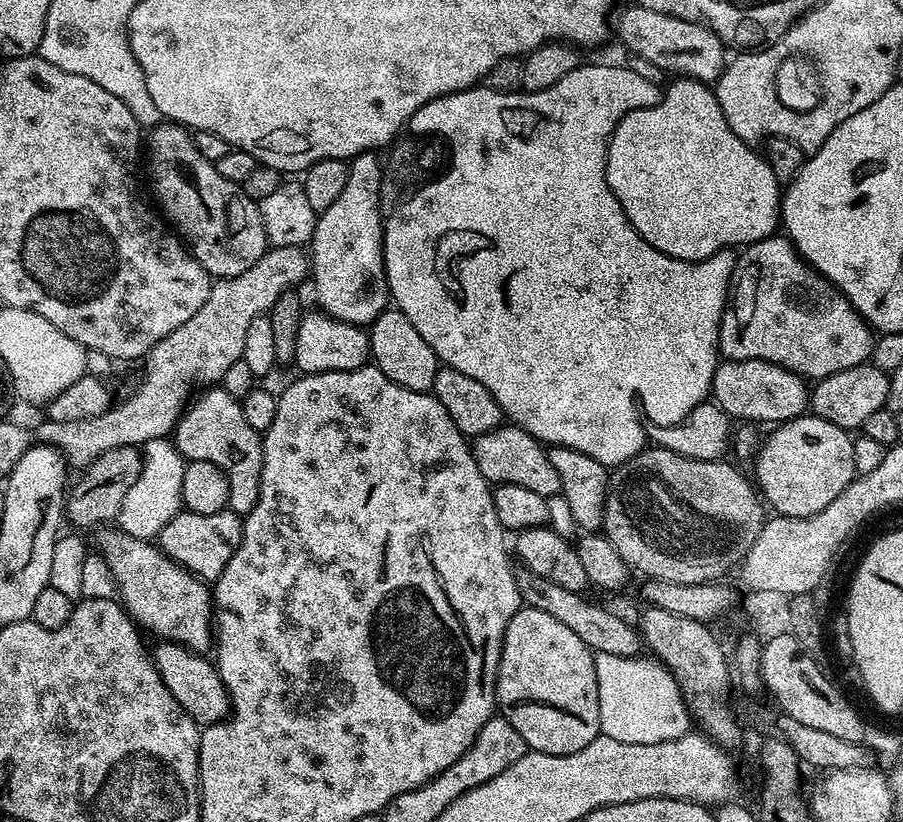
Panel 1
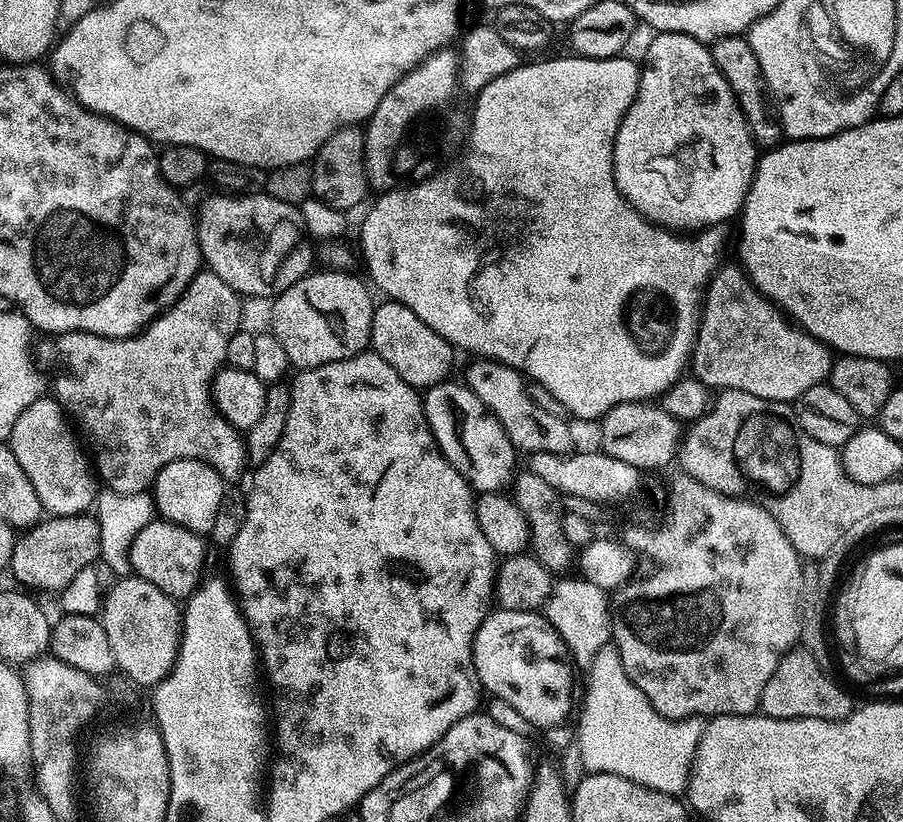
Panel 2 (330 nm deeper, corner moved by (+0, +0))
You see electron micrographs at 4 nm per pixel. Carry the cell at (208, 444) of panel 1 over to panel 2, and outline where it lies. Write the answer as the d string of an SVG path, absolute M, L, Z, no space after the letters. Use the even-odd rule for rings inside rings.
M201 270L196 273L192 281L186 286L185 290L174 303L165 308L151 324L142 332L137 332L135 336L128 336L125 340L115 340L99 336L93 332L70 332L57 335L56 340L56 377L52 380L51 391L55 399L59 400L60 407L74 421L75 427L82 433L83 439L88 439L87 447L90 449L91 459L94 461L94 472L102 481L104 488L114 490L118 494L138 494L148 492L152 485L156 483L158 474L170 462L175 460L201 460L206 462L220 475L226 482L232 482L243 474L246 469L246 440L242 435L241 429L235 428L230 422L226 422L224 415L216 409L216 403L212 401L212 380L220 371L227 358L227 343L232 335L242 328L240 319L244 316L242 297L239 292L226 286L222 278L211 270Z

